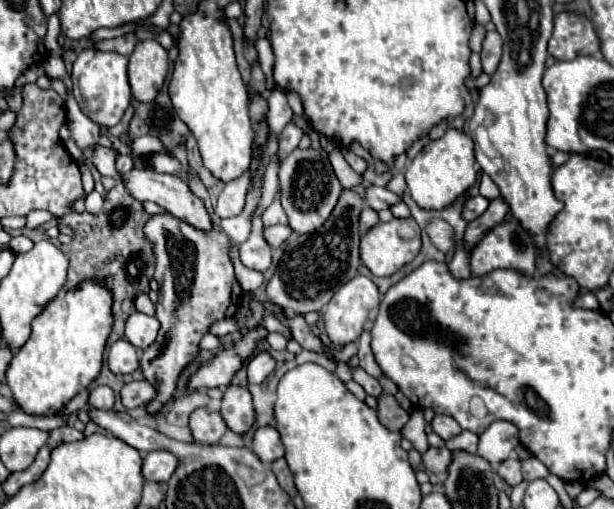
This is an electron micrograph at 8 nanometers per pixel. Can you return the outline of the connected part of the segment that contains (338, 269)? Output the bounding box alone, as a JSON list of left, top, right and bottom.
[267,190,361,314]

